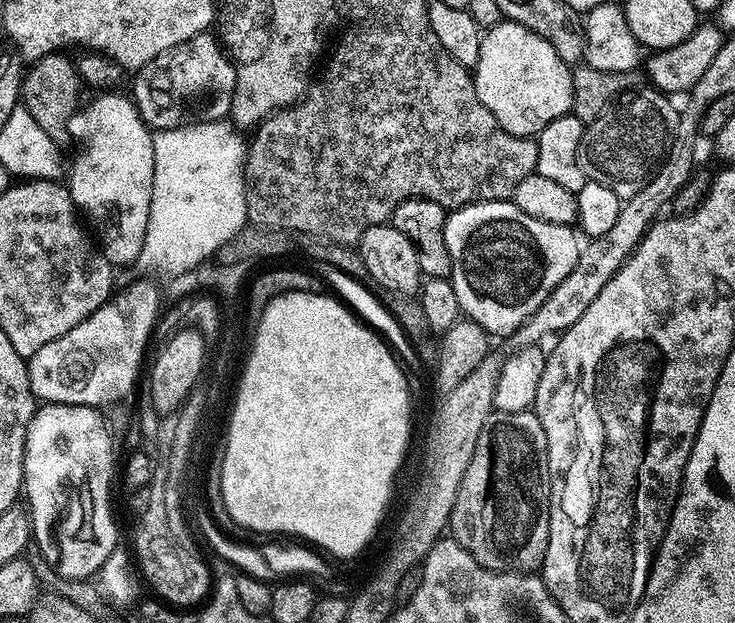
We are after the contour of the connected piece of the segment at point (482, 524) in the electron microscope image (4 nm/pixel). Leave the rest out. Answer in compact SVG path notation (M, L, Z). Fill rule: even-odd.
M532 410L493 411L482 426L482 434L478 434L474 458L470 458L462 486L458 486L451 535L466 545L469 554L486 570L532 574L544 566L551 505L552 483L542 422Z

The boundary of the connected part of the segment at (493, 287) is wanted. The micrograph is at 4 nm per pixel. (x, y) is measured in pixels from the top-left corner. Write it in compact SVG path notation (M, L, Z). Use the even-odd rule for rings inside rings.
M481 200L479 204L468 204L449 211L444 233L452 263L450 279L454 294L458 294L461 313L467 319L478 322L493 337L507 338L517 332L532 317L534 310L546 302L554 286L558 286L562 278L574 270L582 244L576 241L577 233L572 231L569 225L542 222L538 218L530 218L530 214L522 214L511 200Z

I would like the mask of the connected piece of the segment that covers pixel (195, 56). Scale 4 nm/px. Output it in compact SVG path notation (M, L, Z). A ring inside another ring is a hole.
M211 31L199 32L186 42L178 42L178 46L170 46L170 50L162 50L158 58L139 68L130 96L152 130L222 120L232 110L236 70L219 39Z

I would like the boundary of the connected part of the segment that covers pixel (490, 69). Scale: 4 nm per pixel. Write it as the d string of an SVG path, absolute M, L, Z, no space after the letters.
M507 18L501 19L499 24L481 35L474 79L482 106L486 106L486 110L498 118L498 126L502 126L502 130L515 136L535 138L543 128L550 126L550 122L554 122L554 118L562 118L572 111L572 68L558 58L554 46L550 46L546 38L538 38L534 30L526 30L526 26Z

